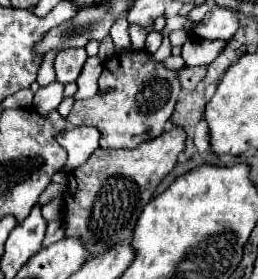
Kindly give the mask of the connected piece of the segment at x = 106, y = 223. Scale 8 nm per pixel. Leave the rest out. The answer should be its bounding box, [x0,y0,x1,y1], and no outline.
[64,125,186,255]

